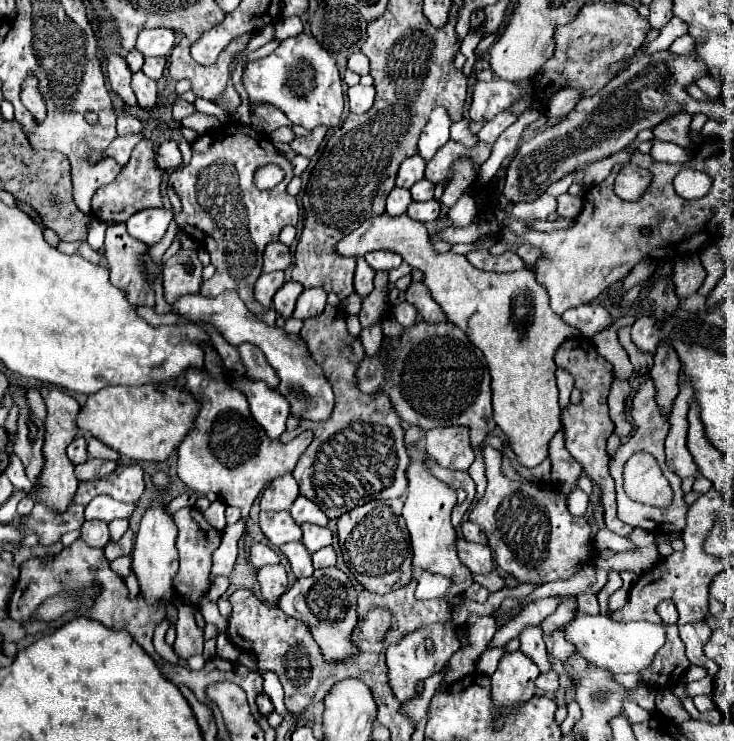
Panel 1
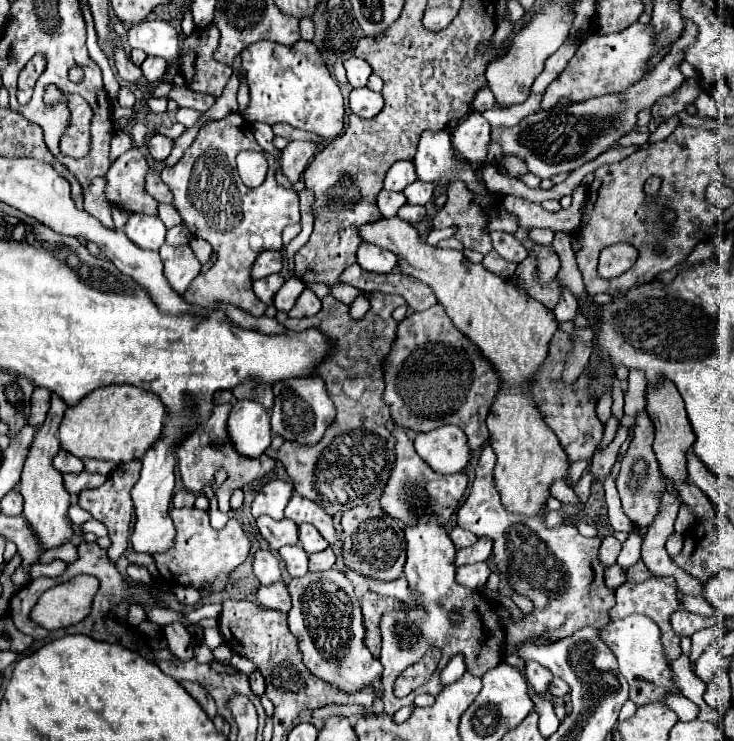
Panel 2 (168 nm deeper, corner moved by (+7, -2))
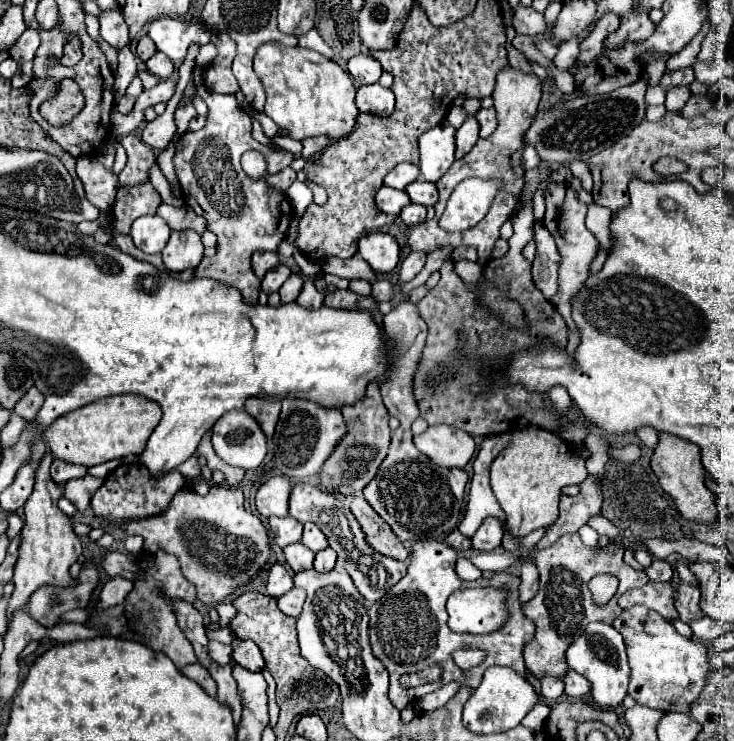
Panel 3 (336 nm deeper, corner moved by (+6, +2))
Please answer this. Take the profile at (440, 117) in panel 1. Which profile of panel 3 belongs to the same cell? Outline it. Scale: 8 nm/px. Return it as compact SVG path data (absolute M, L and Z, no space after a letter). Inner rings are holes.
M449 122L419 136L419 170L427 182L437 182L455 162L455 128Z

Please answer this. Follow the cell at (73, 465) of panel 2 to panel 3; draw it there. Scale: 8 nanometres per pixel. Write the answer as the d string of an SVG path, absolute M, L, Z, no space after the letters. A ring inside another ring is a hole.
M53 460L53 464L51 464L51 478L59 486L63 486L65 482L69 482L73 478L83 478L85 474L87 474L85 466L75 466L75 464L69 464L63 460Z

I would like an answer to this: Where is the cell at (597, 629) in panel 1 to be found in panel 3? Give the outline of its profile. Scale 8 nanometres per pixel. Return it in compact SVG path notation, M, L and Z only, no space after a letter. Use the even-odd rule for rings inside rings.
M645 606L627 608L613 626L621 632L627 646L631 669L627 694L637 704L655 710L689 712L689 706L703 692L711 672L705 642L681 636L671 622Z

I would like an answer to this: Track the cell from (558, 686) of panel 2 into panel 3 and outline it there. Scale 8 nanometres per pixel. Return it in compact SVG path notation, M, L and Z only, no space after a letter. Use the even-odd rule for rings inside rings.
M569 670L565 676L565 694L571 698L581 698L587 696L589 692L591 692L591 682L585 676Z

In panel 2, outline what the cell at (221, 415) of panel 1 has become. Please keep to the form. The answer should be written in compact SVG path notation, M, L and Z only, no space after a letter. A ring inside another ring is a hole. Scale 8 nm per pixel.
M214 402L210 418L204 422L206 426L204 424L194 426L190 430L190 434L186 434L184 440L180 442L180 446L176 448L178 470L180 470L180 476L182 476L184 488L190 490L192 494L200 494L204 490L204 486L210 486L222 512L230 512L230 496L232 496L234 490L244 488L246 484L264 478L266 474L270 474L276 468L276 460L272 460L266 454L262 454L258 458L248 458L248 456L238 454L238 450L234 448L234 444L228 436L228 428L226 428L230 410L232 410L232 404L216 404ZM218 470L226 470L226 474L228 474L224 484L218 484L216 478L214 478Z

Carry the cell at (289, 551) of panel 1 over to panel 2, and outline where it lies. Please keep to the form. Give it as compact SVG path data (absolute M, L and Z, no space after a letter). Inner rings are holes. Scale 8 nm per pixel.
M296 544L296 546L282 546L280 550L282 560L286 562L286 570L292 578L304 576L308 572L308 554Z

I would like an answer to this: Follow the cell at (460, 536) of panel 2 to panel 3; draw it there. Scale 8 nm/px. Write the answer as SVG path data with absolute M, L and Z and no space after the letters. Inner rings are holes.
M453 530L453 532L445 538L445 542L447 542L453 550L457 550L457 552L459 552L459 550L469 550L469 548L471 548L471 546L469 546L469 540L467 540L459 530Z

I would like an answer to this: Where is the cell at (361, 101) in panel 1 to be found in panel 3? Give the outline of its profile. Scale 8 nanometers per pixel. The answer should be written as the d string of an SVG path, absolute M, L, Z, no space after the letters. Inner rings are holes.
M381 84L361 86L357 90L357 108L359 112L367 112L373 116L389 116L393 112L395 98L389 88L383 88Z

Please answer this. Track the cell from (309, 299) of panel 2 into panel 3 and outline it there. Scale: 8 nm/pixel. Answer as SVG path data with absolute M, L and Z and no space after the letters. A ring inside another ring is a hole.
M307 280L303 284L303 290L301 290L297 302L301 306L305 306L305 308L319 308L319 306L323 306L323 294L315 288L313 280Z

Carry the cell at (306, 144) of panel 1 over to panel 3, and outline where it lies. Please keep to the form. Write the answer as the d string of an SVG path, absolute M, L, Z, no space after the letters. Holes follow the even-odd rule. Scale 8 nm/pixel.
M285 168L281 170L279 174L273 174L273 176L267 176L267 184L279 192L287 192L287 188L295 182L295 170L293 168Z

